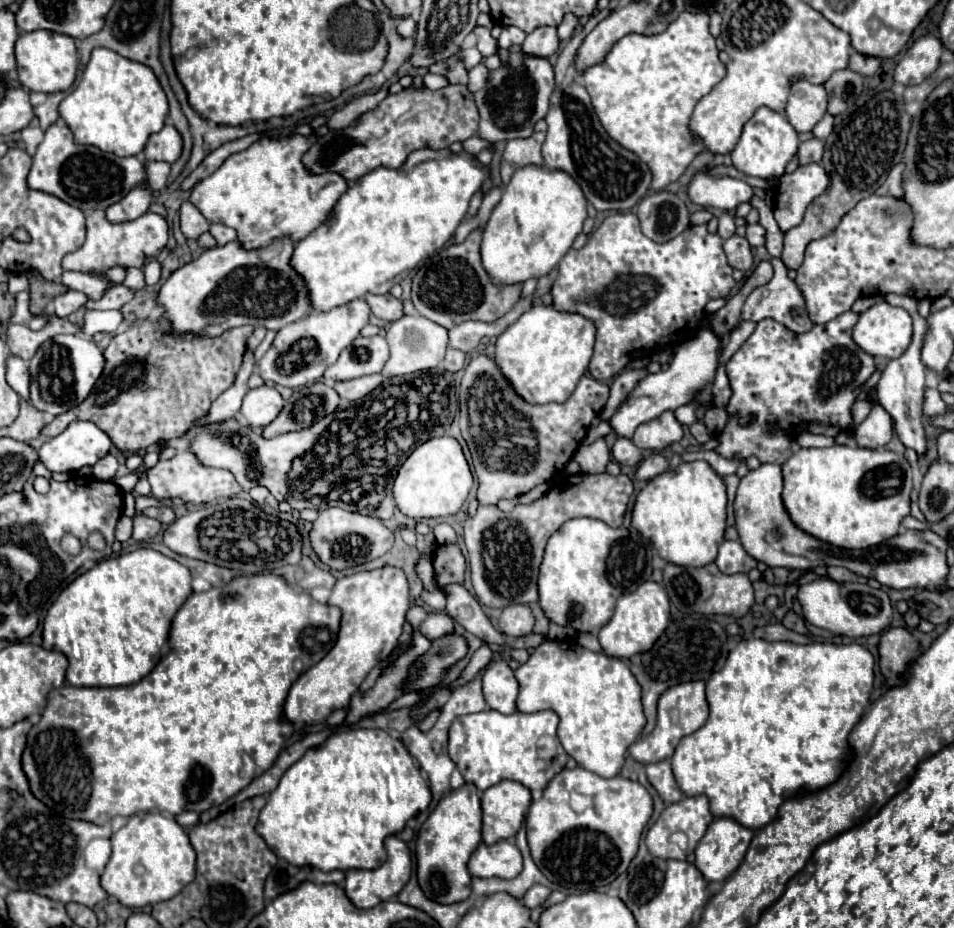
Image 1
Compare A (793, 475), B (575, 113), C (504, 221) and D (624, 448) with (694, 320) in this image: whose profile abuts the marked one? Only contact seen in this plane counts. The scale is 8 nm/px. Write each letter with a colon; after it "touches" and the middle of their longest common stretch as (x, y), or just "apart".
A: apart
B: touches (618, 210)
C: touches (563, 257)
D: apart

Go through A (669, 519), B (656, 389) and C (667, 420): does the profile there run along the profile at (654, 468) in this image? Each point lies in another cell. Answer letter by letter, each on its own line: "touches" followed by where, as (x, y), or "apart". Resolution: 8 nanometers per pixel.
A: touches (657, 475)
B: apart
C: touches (655, 452)

